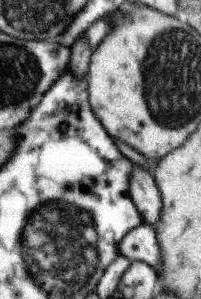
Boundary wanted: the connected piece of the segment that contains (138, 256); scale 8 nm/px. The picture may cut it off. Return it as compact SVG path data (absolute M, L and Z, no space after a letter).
M142 221L121 239L120 254L131 261L140 261L153 268L157 274L162 254L152 226Z

